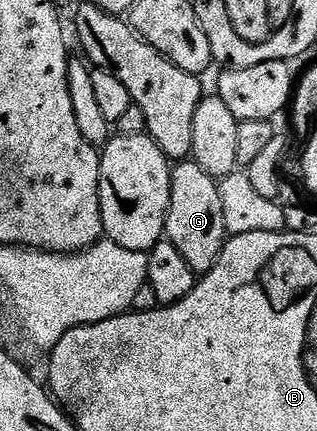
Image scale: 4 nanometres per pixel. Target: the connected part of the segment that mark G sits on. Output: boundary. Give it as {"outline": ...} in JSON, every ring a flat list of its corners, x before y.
{"outline":[[192,160,178,162,171,170,171,200,165,221,165,238,179,248,179,256,191,264,198,276,211,272,219,260,227,235,223,224,223,203,219,201,218,179,207,176]]}

